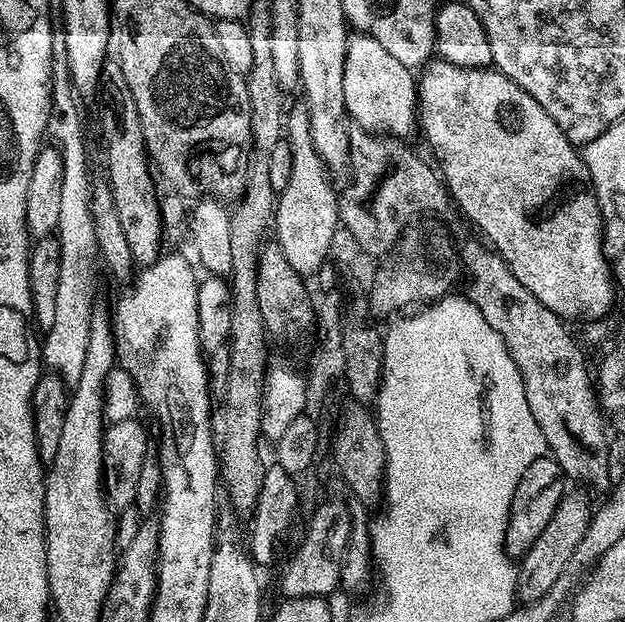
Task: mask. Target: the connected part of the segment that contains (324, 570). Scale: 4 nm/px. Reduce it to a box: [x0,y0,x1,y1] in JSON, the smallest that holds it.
[279,504,351,599]

